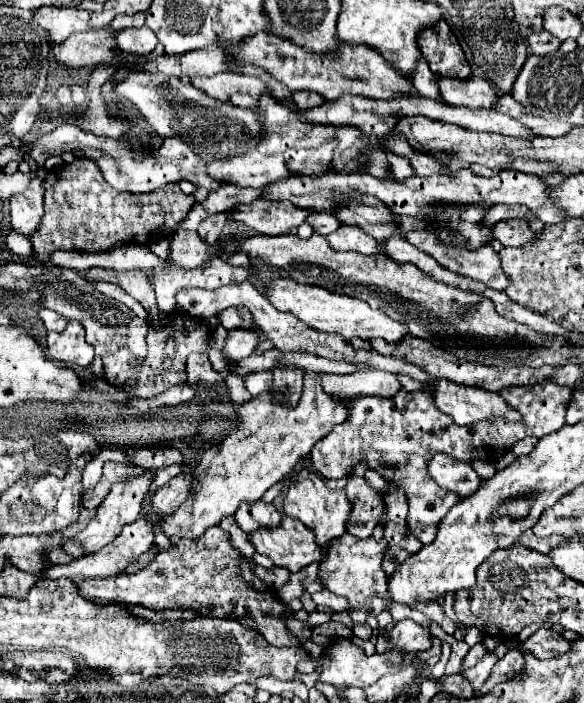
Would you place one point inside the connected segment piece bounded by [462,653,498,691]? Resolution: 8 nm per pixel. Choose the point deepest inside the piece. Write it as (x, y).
(477, 675)

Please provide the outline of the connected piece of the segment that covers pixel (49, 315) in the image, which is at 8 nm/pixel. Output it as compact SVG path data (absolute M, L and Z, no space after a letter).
M40 309L38 315L40 315L40 319L44 321L44 325L46 325L48 331L64 331L64 327L66 327L66 323L68 323L64 317L56 315L56 313L50 311L50 309Z

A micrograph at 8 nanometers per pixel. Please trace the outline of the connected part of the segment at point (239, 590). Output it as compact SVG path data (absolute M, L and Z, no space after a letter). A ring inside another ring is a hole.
M222 527L208 529L206 535L195 541L181 539L172 547L172 551L160 551L154 557L154 569L150 561L138 573L122 573L106 579L84 579L82 583L76 583L76 587L84 599L144 605L154 611L164 611L172 607L198 609L198 605L202 605L204 609L212 611L208 615L252 615L258 625L258 631L268 643L284 647L298 645L298 639L292 635L292 631L278 619L278 615L284 611L284 603L276 601L266 583L254 575L254 561L242 557L238 549L232 547L230 537ZM189 554L191 558L187 556Z

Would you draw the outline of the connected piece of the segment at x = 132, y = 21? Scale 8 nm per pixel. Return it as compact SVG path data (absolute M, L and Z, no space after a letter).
M138 13L138 15L118 15L118 17L114 17L110 27L118 33L118 31L124 31L128 27L142 27L144 19L146 19L144 13Z

